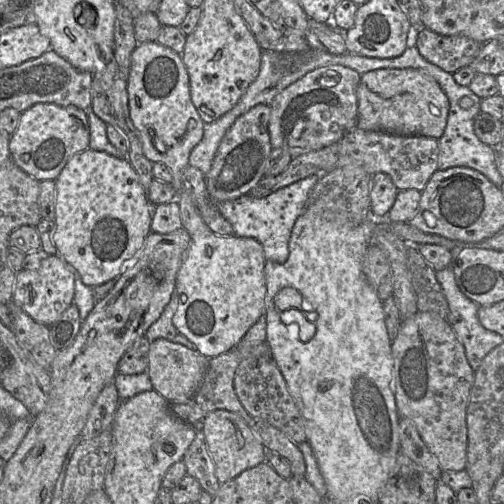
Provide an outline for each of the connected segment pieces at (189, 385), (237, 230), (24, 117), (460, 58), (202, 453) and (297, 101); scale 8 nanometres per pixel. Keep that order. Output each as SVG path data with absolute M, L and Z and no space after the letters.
M159 338L151 341L148 373L153 388L170 403L189 402L201 386L210 358L172 340Z
M321 175L308 176L262 198L246 194L218 203L218 209L232 224L234 235L256 239L263 246L266 261L284 263L290 254L289 242L295 223L306 209L309 194L320 178Z
M37 103L21 113L19 124L10 137L12 160L39 181L56 180L69 159L89 148L88 111L74 105Z
M426 27L420 29L416 42L420 54L428 62L452 74L470 65L482 44L465 35L445 36Z
M198 427L196 437L187 449L183 460L187 467L187 474L196 478L202 490L214 497L221 483L217 479L215 465L200 427Z
M329 65L308 72L285 88L269 104L271 109L269 133L272 147L274 149L286 149L293 158L296 158L340 141L346 132L357 127L358 101L356 91L360 77L361 75L351 68L341 65Z

